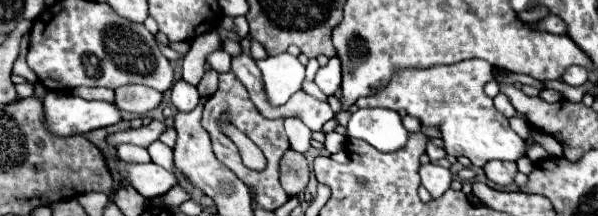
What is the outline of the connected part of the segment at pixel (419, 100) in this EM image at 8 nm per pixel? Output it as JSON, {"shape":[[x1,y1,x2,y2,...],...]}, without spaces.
{"shape":[[463,60,453,66,433,68,403,68,397,70,385,90,373,96,359,98,359,108,389,108,405,110,425,126,437,126,443,134,443,148,449,156,465,156,473,166,483,168,489,160,511,160,523,156,525,142,511,130,509,120,493,106,493,100,483,92,483,86,493,78,493,66,485,60]]}

